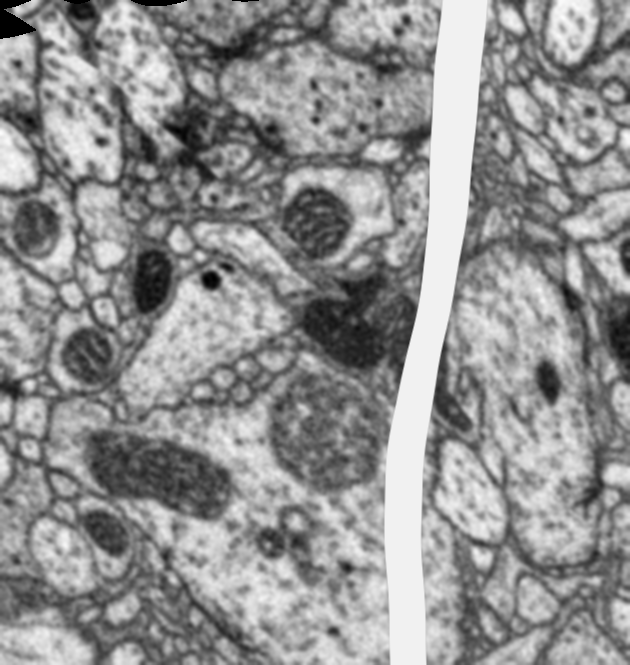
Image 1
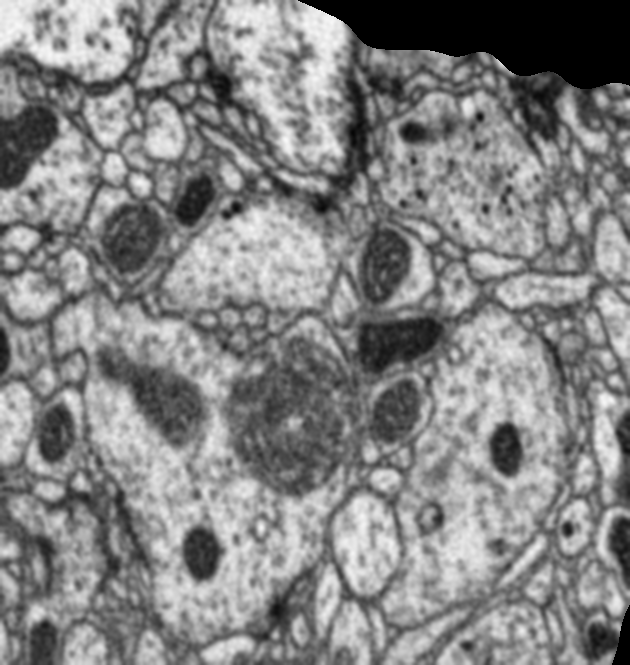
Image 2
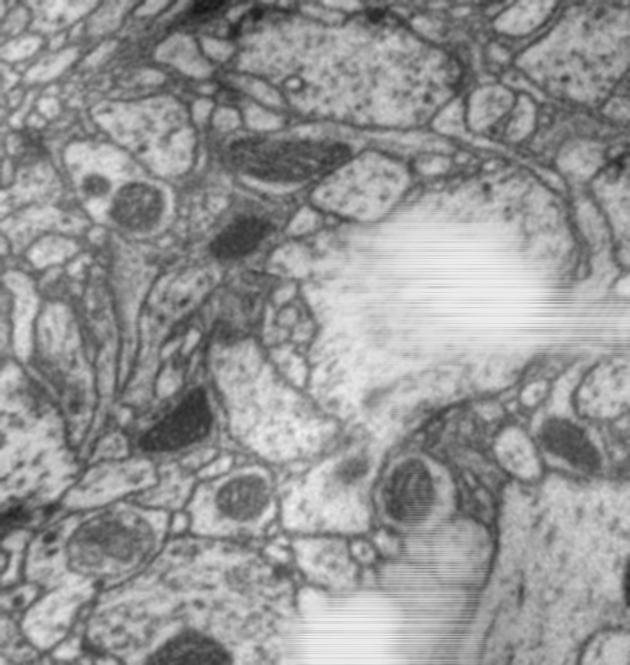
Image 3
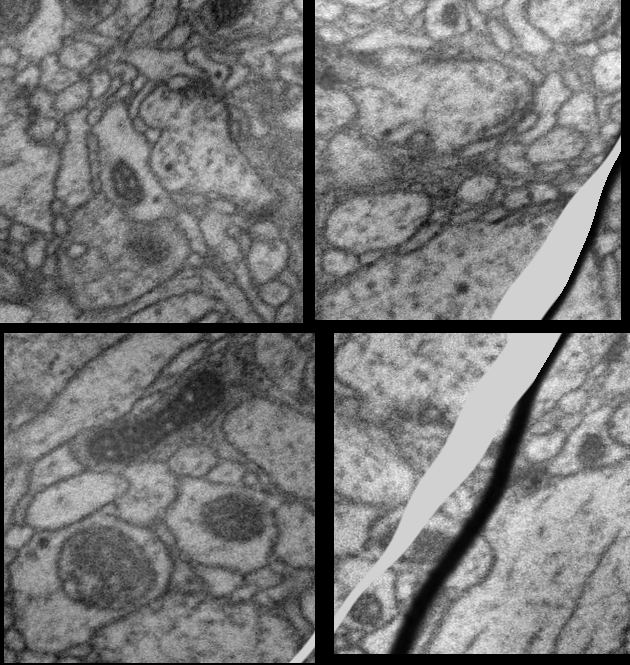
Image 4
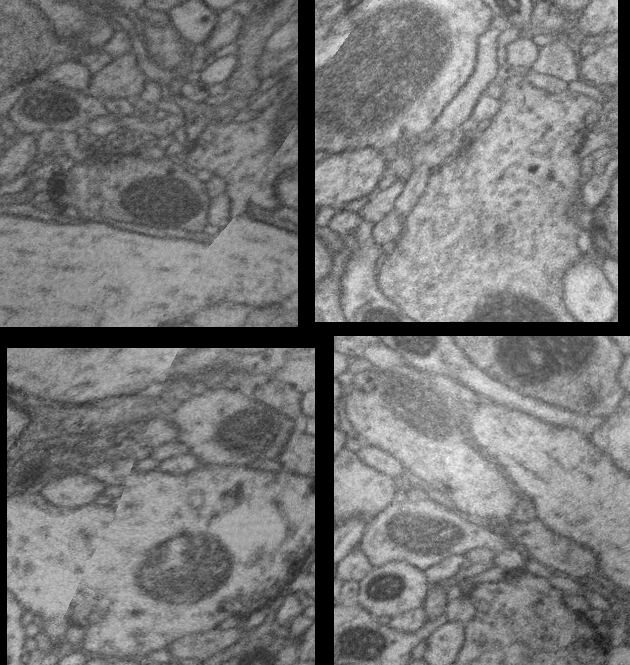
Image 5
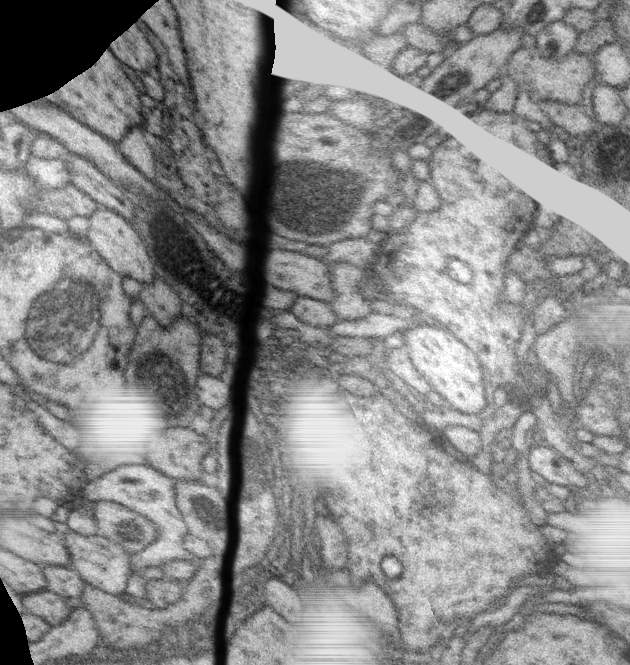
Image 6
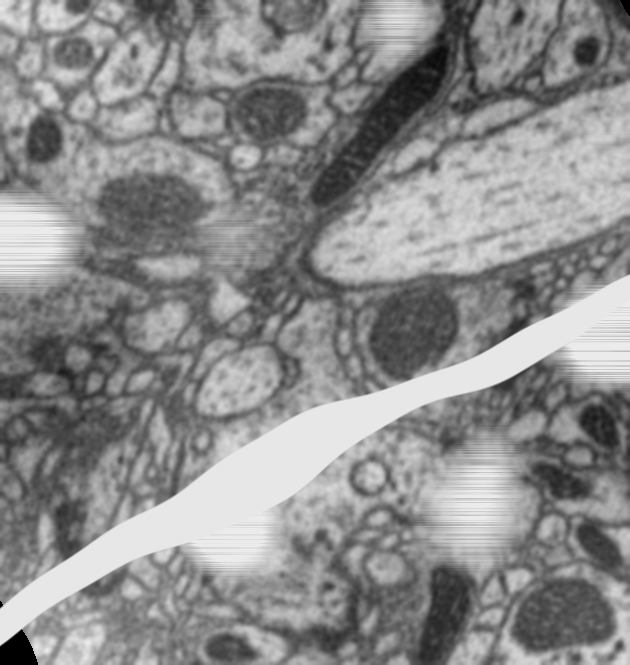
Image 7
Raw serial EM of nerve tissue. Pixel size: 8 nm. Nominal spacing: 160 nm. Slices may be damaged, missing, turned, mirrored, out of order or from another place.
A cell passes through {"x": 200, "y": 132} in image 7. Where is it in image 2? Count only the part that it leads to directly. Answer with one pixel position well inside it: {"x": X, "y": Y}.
{"x": 271, "y": 445}

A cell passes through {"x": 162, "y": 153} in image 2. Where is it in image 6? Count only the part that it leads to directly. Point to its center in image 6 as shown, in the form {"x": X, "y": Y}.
{"x": 116, "y": 240}

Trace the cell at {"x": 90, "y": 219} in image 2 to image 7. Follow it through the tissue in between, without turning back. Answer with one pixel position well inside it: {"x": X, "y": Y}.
{"x": 275, "y": 111}

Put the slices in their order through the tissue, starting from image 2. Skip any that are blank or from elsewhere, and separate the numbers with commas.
2, 1, 3, 4, 6, 7, 5

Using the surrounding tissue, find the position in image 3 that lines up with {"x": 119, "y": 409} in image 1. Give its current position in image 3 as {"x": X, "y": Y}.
{"x": 297, "y": 453}

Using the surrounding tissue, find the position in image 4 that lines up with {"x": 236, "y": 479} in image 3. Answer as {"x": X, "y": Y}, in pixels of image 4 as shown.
{"x": 228, "y": 495}

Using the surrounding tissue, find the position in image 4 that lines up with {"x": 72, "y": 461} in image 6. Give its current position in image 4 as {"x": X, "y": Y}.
{"x": 270, "y": 628}

